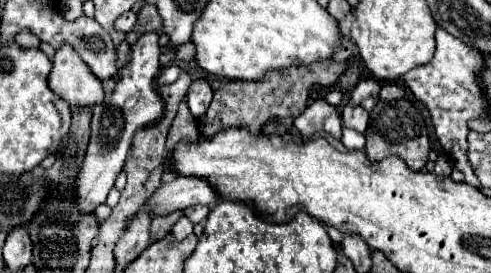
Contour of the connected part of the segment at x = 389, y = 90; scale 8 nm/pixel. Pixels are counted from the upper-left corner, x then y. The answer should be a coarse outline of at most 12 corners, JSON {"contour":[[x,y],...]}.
{"contour":[[384,84],[380,91],[382,101],[406,98],[404,89],[398,85]]}

